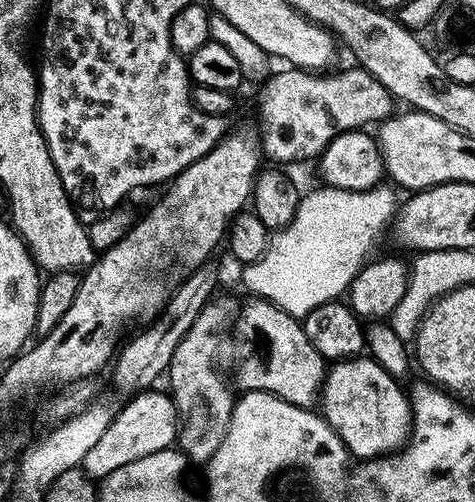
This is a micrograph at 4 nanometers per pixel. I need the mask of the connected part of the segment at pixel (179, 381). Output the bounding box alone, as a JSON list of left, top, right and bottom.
[166,300,234,463]

